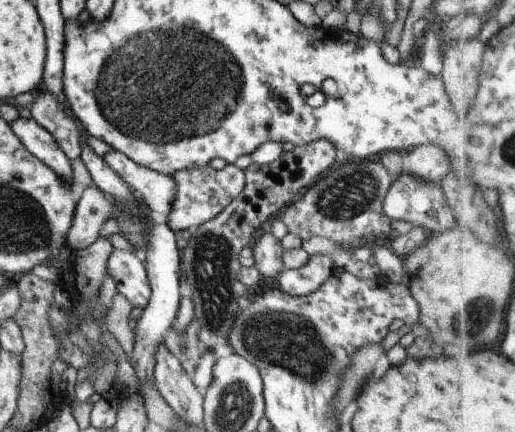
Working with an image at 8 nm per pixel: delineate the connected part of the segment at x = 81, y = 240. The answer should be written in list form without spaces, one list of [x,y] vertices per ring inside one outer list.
[[[84,187],[66,235],[68,246],[78,251],[90,245],[98,237],[98,231],[106,219],[111,217],[112,211],[112,205],[100,189]]]

